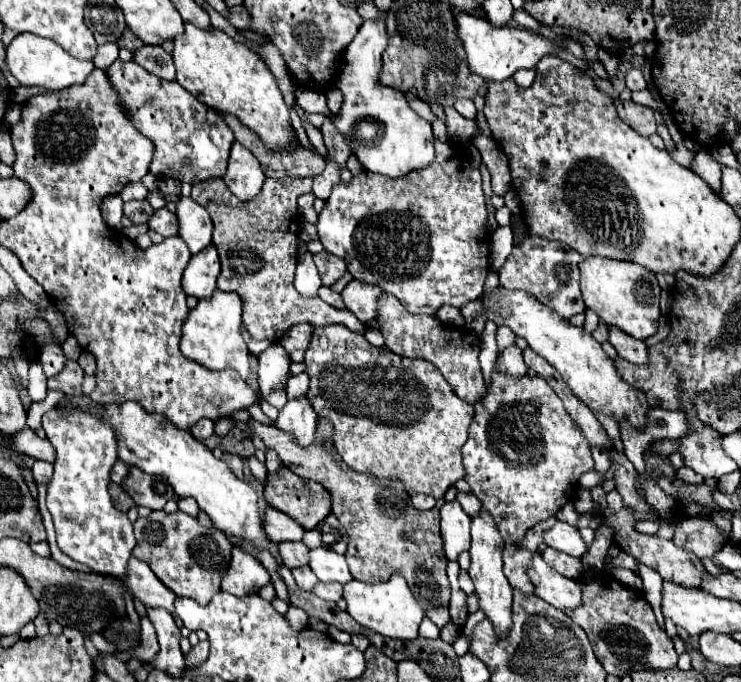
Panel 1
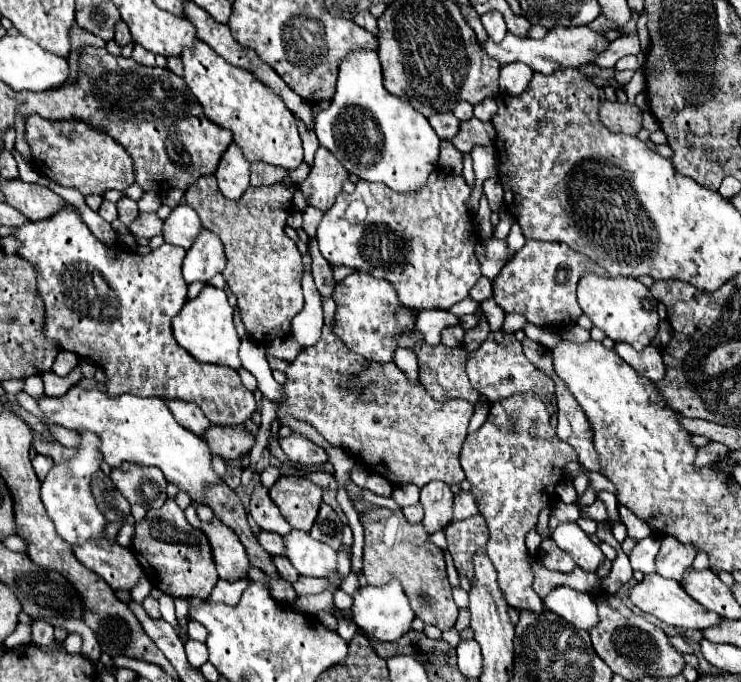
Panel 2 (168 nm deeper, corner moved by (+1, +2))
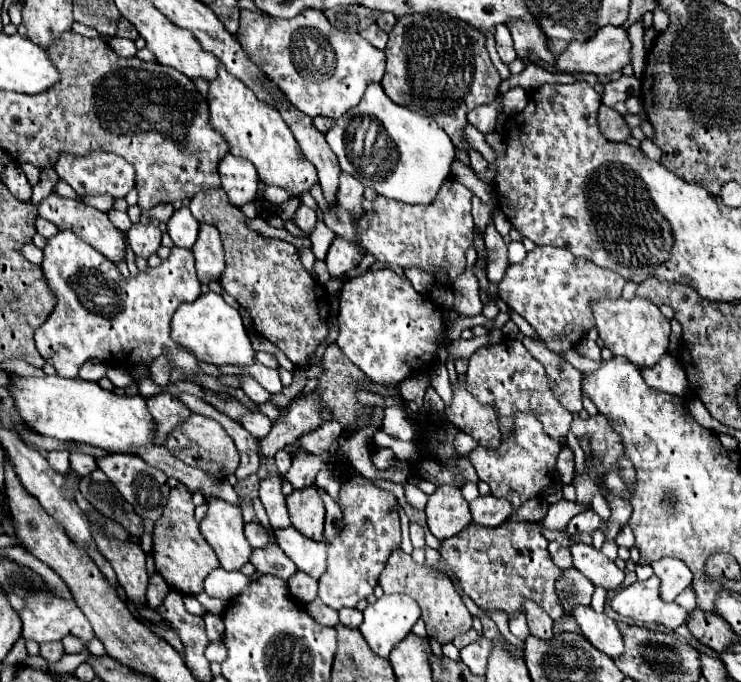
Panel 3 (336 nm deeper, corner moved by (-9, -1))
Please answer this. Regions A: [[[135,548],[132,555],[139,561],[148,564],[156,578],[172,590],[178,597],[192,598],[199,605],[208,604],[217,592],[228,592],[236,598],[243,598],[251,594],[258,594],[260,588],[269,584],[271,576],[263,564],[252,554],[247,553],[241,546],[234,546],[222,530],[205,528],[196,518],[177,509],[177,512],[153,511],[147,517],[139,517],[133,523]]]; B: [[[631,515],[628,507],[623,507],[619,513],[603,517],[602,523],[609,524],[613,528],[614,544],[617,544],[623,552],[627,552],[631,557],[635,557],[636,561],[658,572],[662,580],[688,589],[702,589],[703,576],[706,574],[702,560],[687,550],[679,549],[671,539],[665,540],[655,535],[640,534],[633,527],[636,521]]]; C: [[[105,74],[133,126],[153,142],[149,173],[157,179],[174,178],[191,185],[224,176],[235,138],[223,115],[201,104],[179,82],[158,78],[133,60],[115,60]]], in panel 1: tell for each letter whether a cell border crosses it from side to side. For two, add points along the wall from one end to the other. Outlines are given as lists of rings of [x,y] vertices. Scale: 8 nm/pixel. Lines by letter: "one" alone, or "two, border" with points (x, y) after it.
A: two, border (233, 545), (230, 550), (228, 566), (220, 579), (221, 590)
B: one
C: one

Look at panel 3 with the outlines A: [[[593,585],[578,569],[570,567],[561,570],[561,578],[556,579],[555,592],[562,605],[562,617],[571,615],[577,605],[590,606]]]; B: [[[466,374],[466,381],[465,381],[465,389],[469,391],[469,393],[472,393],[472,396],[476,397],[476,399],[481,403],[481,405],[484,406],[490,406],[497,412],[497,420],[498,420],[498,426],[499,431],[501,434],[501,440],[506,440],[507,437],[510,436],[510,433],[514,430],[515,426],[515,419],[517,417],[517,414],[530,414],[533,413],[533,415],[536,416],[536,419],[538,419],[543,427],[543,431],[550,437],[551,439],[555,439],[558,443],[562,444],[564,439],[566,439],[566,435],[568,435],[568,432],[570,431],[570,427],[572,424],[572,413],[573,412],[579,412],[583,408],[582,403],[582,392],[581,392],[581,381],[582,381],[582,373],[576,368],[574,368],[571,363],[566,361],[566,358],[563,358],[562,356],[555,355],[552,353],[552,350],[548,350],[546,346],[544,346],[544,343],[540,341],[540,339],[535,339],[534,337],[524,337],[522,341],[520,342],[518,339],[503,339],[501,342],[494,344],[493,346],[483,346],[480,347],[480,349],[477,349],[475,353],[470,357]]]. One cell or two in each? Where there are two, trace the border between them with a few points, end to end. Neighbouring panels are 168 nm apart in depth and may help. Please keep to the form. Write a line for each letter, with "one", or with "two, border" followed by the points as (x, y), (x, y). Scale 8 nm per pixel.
A: one
B: two, border (520, 342), (544, 369), (549, 389), (555, 398), (571, 413)

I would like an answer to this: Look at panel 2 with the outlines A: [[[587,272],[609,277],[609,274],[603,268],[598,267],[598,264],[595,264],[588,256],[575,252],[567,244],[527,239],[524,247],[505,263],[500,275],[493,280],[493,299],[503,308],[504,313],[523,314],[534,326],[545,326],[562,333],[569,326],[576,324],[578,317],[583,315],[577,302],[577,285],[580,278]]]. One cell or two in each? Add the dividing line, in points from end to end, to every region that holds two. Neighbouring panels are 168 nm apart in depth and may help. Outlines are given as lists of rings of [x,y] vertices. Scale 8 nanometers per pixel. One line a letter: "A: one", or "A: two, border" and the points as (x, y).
A: one

